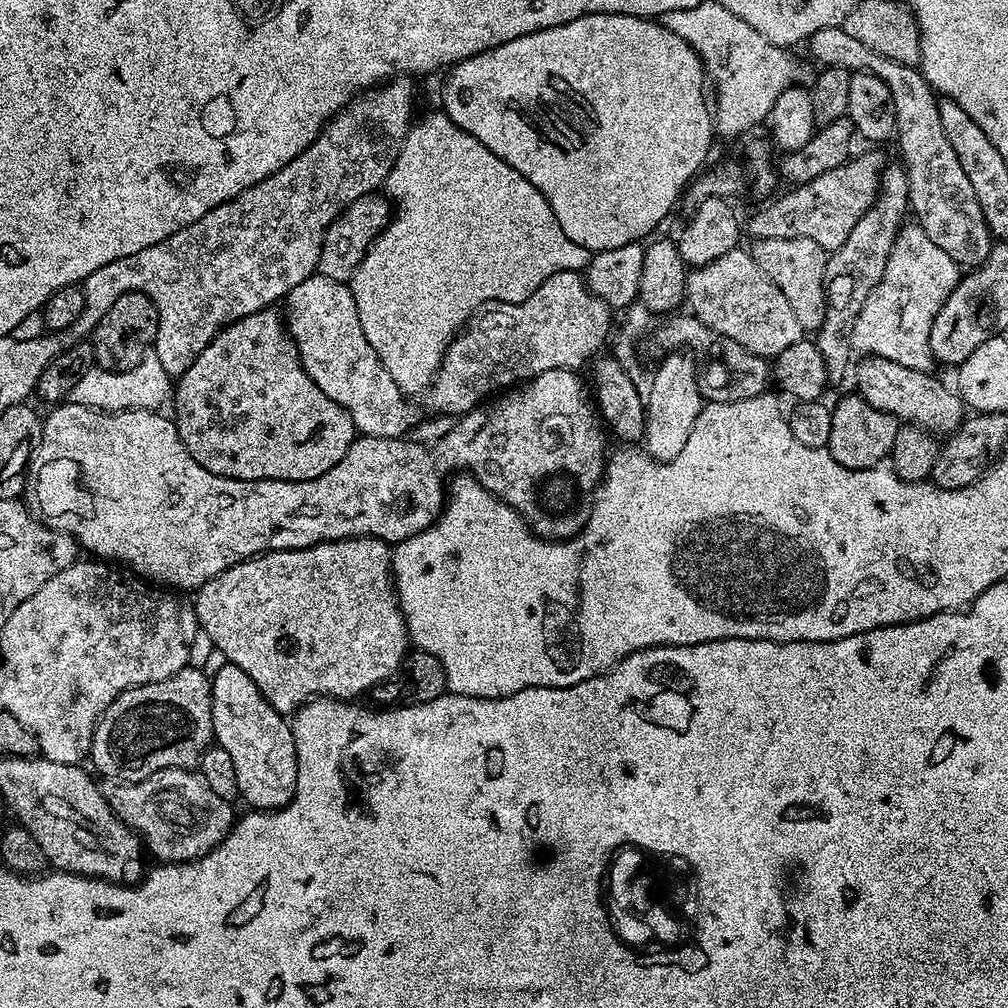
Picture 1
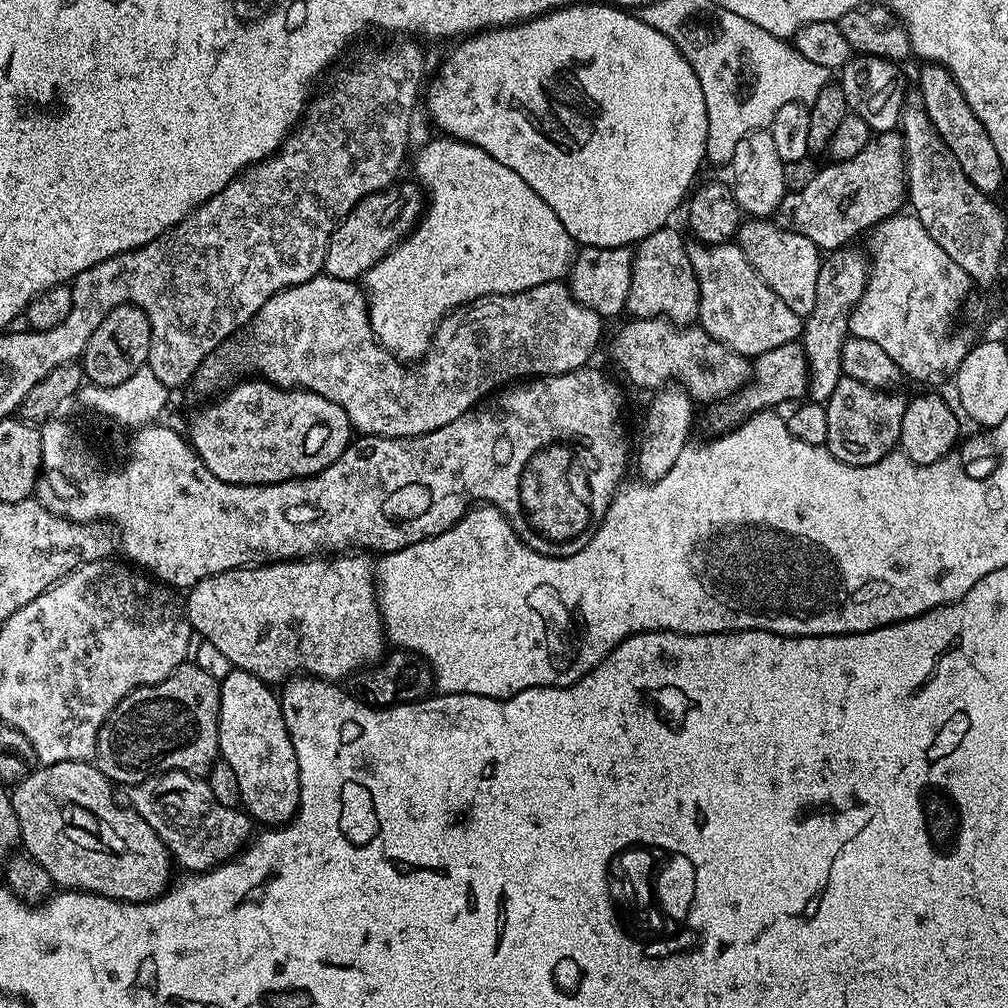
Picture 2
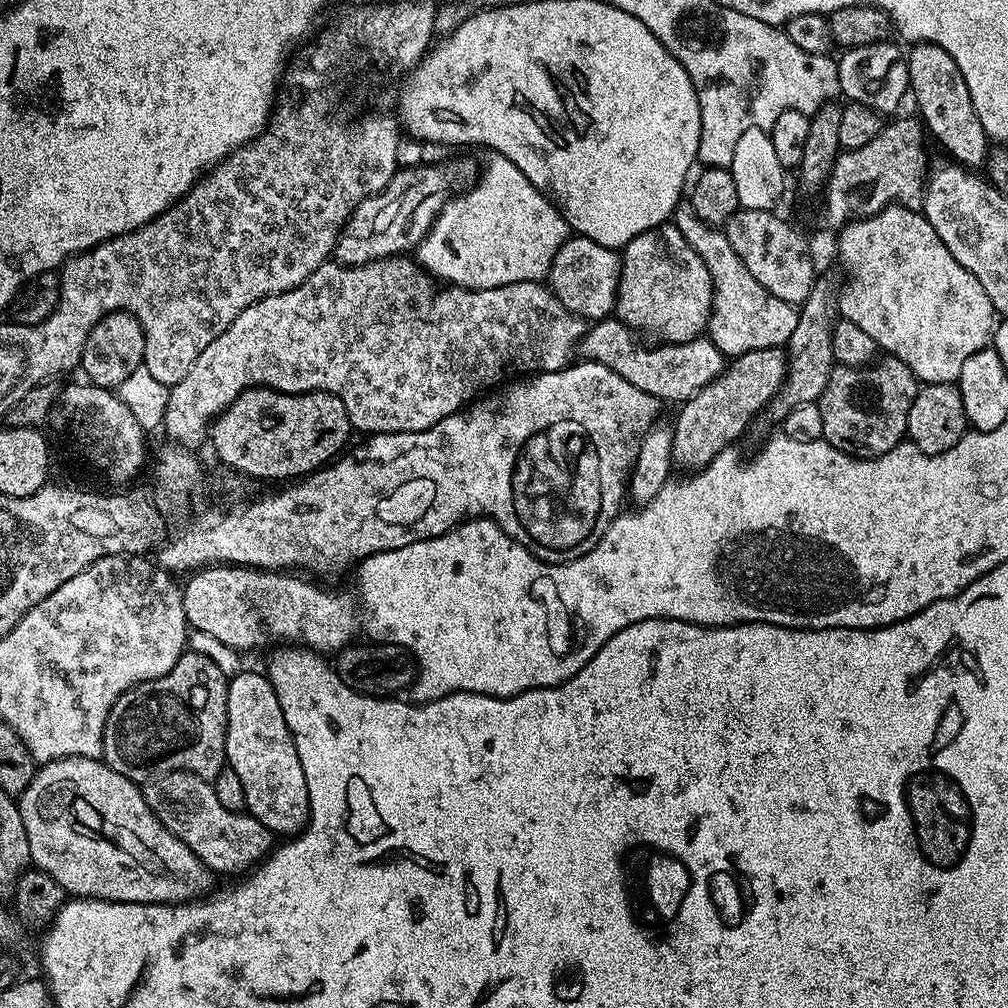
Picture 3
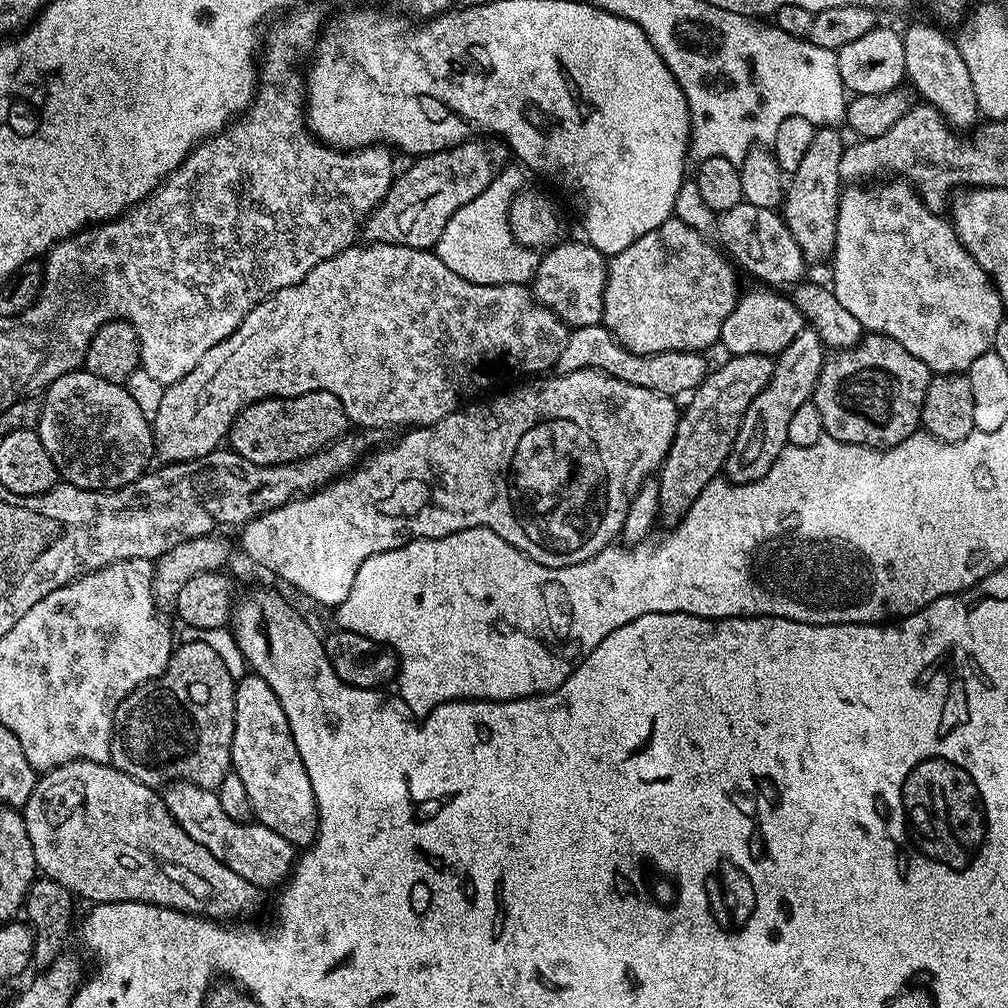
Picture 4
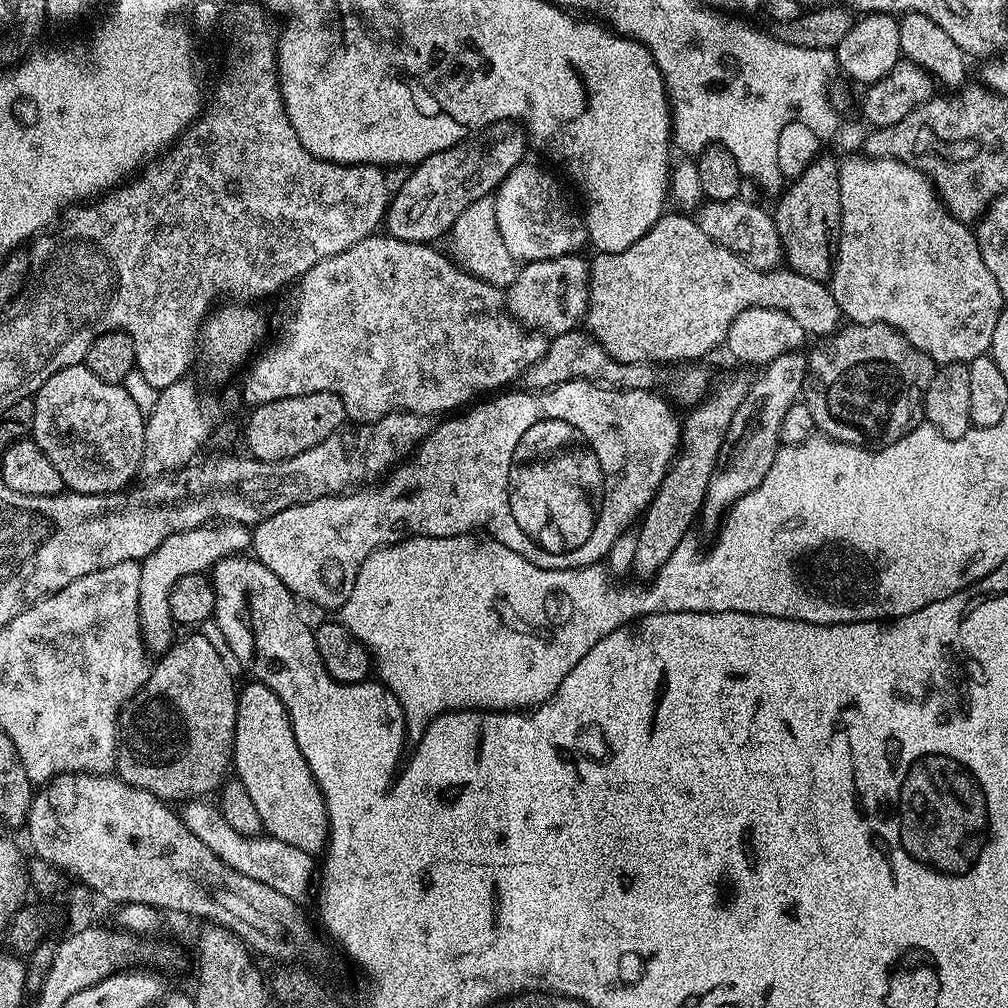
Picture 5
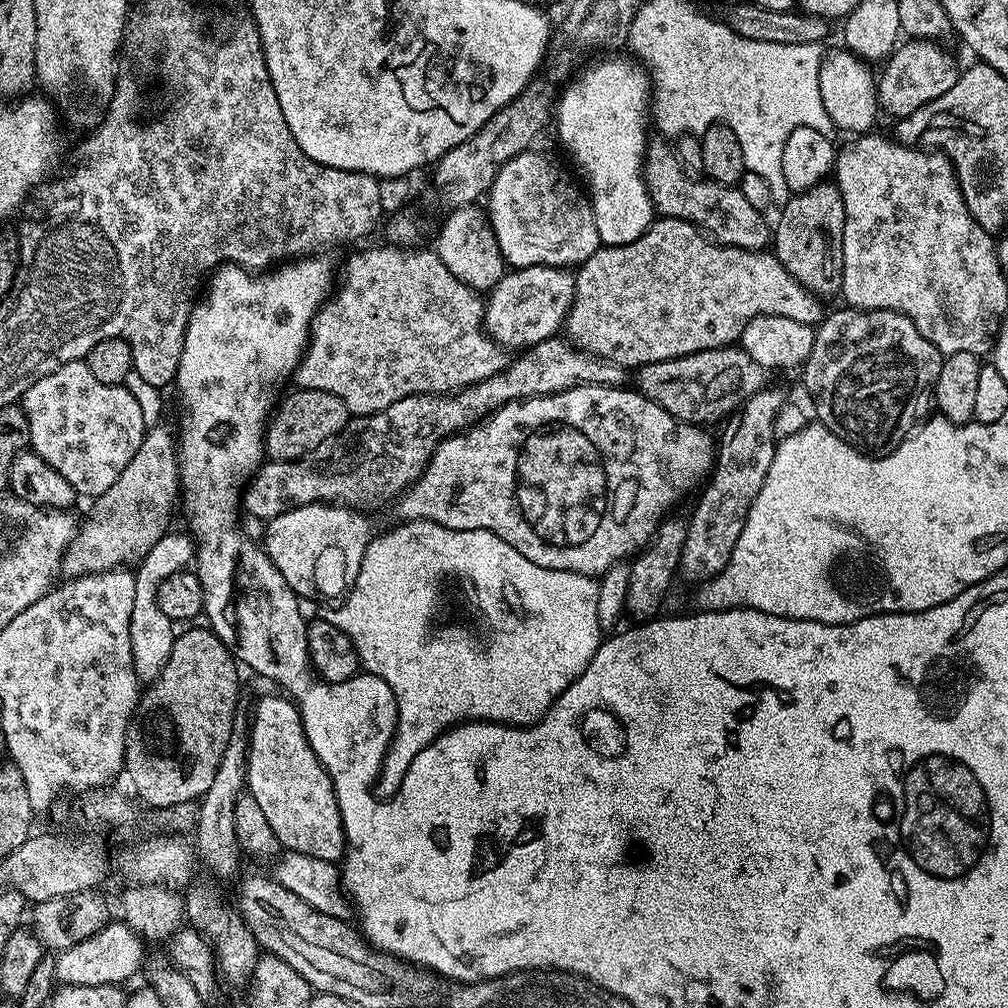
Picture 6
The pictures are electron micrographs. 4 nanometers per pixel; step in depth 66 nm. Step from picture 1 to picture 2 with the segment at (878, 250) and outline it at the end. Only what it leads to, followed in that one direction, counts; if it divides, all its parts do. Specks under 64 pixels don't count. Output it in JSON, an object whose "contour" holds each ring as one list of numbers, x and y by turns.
{"contour":[[857,246,835,249,823,257,818,270,818,299,814,310,802,320,802,343,808,359,808,396,816,402,827,402,844,375,842,348,848,341,848,319,868,285,869,257]]}

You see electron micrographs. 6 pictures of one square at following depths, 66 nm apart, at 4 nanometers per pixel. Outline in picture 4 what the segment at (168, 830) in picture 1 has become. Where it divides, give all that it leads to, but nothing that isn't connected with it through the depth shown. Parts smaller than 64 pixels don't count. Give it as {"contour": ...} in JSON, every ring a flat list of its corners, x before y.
{"contour":[[173,782,163,789,164,805,170,810,170,814,218,862,230,866,234,874,242,874,246,882,256,885,261,890,273,888,279,889,281,885,291,876,293,867,298,859,298,849,295,844,286,842,282,834,274,834,259,822,234,822,234,818,229,818,222,811,222,802,218,802,215,791,210,788,203,788,197,784,185,784,183,782]]}

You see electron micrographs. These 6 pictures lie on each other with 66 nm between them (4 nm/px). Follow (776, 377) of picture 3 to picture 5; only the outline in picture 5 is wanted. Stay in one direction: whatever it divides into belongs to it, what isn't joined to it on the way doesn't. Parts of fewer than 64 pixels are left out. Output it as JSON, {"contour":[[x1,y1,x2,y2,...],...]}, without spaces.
{"contour":[[744,372,726,373,724,381,717,388,715,385,714,391,695,405,688,417,683,417,680,450,638,524,638,550,635,551,631,569,640,575,637,577,655,576,656,571,668,561,670,554,674,554,674,550,678,550,681,542,691,533,688,531,696,515,699,517,703,513,706,490,716,469,726,430,730,430,734,410,738,410,738,406,742,406,742,398,746,398,749,383,750,376]]}

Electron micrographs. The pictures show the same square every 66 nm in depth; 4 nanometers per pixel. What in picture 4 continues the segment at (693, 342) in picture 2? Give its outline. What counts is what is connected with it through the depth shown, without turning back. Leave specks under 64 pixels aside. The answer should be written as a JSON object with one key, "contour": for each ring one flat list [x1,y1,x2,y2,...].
{"contour":[[599,323,569,331,566,346,562,346,562,354,558,354,555,371,565,376,589,368,595,372,604,372,622,382,630,382,630,386,646,386,646,390,680,398,680,395,683,397,691,394,708,375,710,364,704,358,699,352,659,352,649,356,634,354,618,342,618,338,609,328]]}

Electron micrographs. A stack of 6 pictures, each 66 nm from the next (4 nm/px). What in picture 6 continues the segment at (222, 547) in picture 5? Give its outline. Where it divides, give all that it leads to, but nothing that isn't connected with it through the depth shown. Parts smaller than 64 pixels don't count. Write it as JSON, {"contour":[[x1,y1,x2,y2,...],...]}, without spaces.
{"contour":[[169,530,154,546,150,546,150,554,135,565,134,575,134,610,130,610,130,650,134,654,134,670,136,677,142,682,151,682,162,674,166,662,170,662,170,650,174,650,174,642,178,635,174,622,166,614,162,614,162,606,158,606,158,586,170,578,170,574,185,571,194,560,194,540,191,535,183,536,180,532]]}

